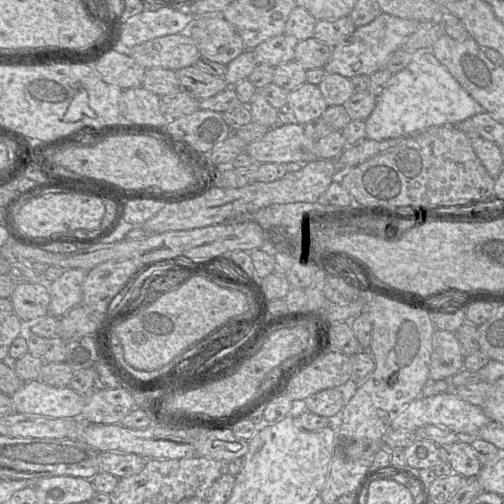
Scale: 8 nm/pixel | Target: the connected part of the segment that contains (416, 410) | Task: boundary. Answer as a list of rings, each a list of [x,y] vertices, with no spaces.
[[[453,390],[433,395],[420,396],[409,403],[391,422],[390,430],[408,429],[415,431],[424,425],[444,426],[458,435],[478,436],[478,431],[491,420],[482,407],[462,400]]]

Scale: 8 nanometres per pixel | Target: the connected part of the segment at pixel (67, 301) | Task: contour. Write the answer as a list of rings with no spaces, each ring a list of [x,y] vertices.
[[[66,269],[54,282],[49,284],[49,314],[62,317],[82,303],[82,284],[89,270]]]

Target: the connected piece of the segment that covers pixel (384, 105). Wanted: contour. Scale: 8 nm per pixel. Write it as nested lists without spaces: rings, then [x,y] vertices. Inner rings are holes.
[[[431,51],[415,52],[412,61],[394,74],[387,87],[377,96],[376,105],[365,120],[366,139],[381,141],[394,138],[408,138],[430,127],[456,125],[474,115],[486,112],[471,95],[458,83],[447,68]]]

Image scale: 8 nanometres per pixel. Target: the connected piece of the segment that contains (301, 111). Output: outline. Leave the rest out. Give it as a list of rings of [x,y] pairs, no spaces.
[[[307,82],[288,93],[286,104],[301,125],[320,118],[329,107],[319,86]]]

